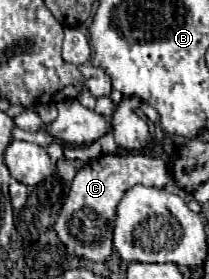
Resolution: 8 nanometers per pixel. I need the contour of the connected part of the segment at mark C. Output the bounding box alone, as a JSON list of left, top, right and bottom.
[55,154,171,262]

